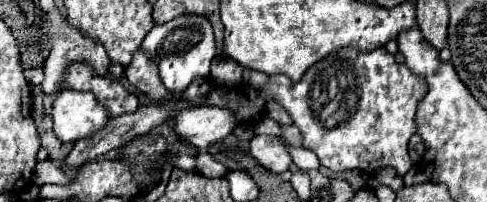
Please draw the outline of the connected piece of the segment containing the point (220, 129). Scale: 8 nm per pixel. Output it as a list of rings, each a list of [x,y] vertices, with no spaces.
[[[186,107],[174,115],[174,133],[200,149],[228,137],[234,127],[232,113],[220,107]]]

